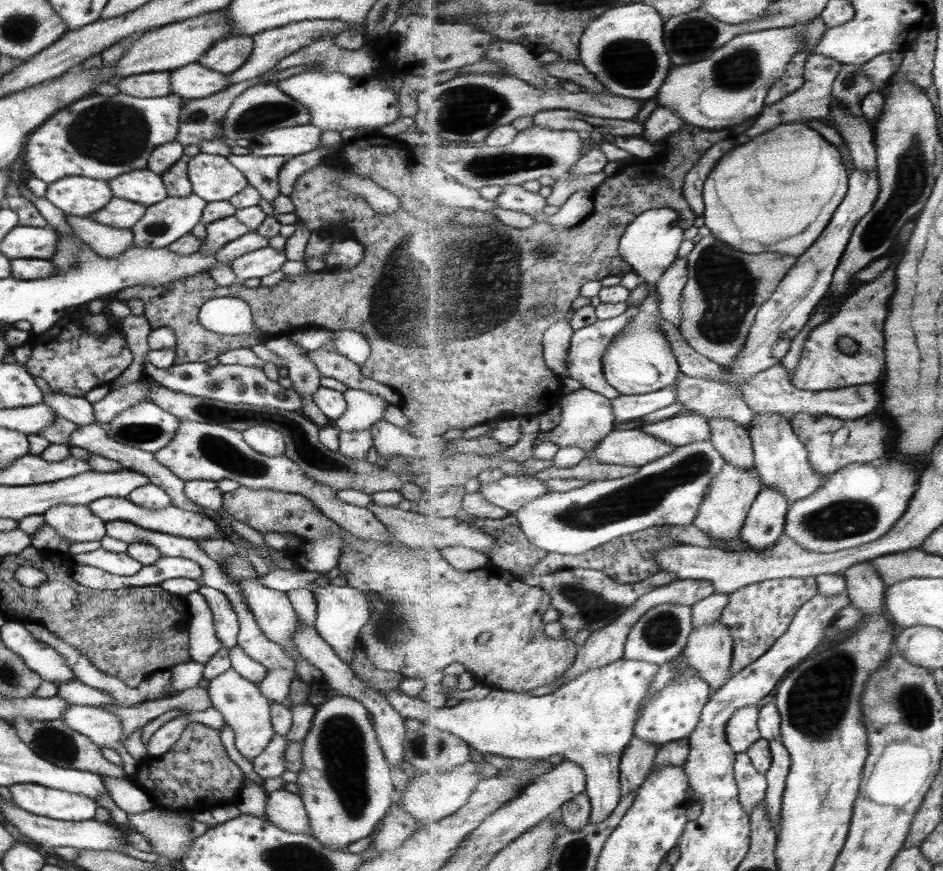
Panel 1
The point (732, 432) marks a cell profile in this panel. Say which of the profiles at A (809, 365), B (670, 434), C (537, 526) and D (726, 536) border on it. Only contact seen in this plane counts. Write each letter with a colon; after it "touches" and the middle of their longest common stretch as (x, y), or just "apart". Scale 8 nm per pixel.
A: apart
B: touches (710, 428)
C: touches (718, 450)
D: touches (740, 467)

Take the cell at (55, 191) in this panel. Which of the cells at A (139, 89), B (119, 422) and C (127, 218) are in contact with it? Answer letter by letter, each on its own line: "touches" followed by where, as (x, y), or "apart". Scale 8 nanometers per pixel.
A: apart
B: apart
C: touches (101, 207)

